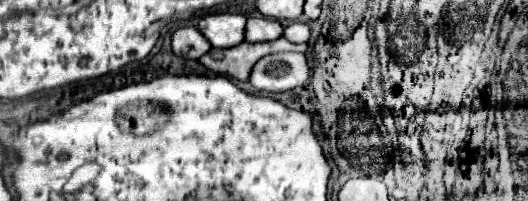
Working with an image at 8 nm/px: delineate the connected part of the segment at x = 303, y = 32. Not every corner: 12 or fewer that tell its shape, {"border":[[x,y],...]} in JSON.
{"border":[[290,22],[284,38],[302,44],[310,40],[306,22]]}

